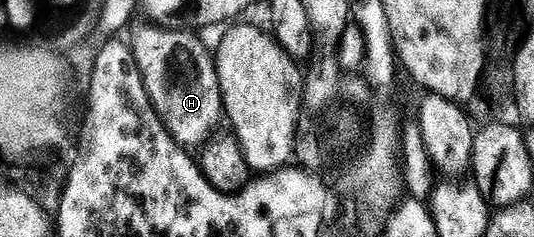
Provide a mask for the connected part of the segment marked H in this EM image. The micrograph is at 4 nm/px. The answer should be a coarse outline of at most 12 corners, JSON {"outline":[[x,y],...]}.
{"outline":[[141,27],[132,62],[175,142],[223,123],[214,56],[189,31]]}

